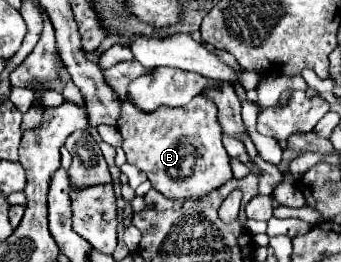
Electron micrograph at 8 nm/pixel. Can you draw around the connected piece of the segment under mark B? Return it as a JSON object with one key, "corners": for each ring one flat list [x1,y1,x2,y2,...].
{"corners":[[198,95,182,109,162,107,154,113,142,113,130,101,122,101,118,129,124,139,122,149,128,163,142,169,152,187,170,199,206,195,232,177,230,157,222,145,222,129,216,119,216,105,210,97]]}

